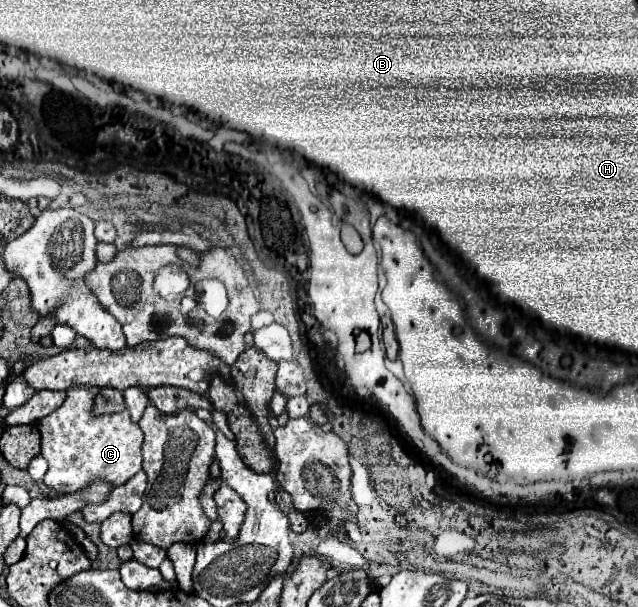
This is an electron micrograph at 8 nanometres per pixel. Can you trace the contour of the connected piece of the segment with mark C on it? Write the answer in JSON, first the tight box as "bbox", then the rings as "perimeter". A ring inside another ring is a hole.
{"bbox":[38,387,144,493],"perimeter":[[[72,387],[66,391],[64,403],[38,423],[38,431],[42,435],[40,455],[48,461],[48,471],[42,481],[48,487],[58,489],[60,493],[76,493],[80,489],[90,487],[98,479],[110,483],[112,487],[120,487],[142,469],[142,443],[144,443],[142,429],[136,423],[132,423],[128,411],[122,411],[116,415],[92,415],[90,413],[92,399],[94,399],[94,393],[90,389]]]}

